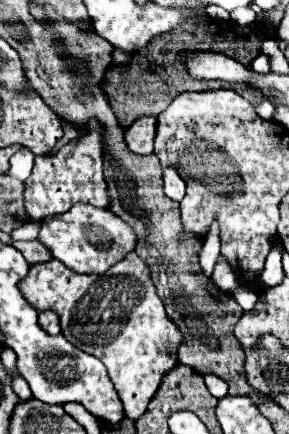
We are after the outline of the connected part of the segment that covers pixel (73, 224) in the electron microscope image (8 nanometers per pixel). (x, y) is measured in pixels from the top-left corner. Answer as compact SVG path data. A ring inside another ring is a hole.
M75 204L61 216L43 220L39 240L51 250L53 258L61 260L73 272L81 274L103 274L113 264L121 262L131 250L135 250L137 234L133 228L107 208L95 208L91 204Z

